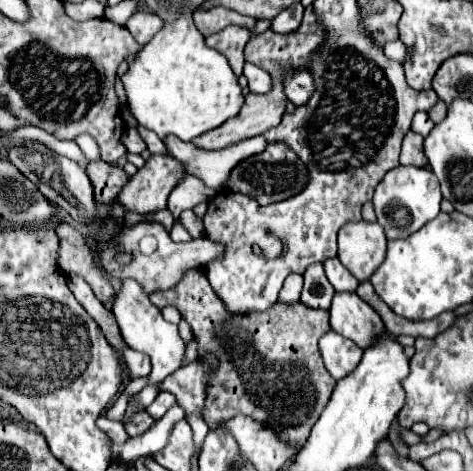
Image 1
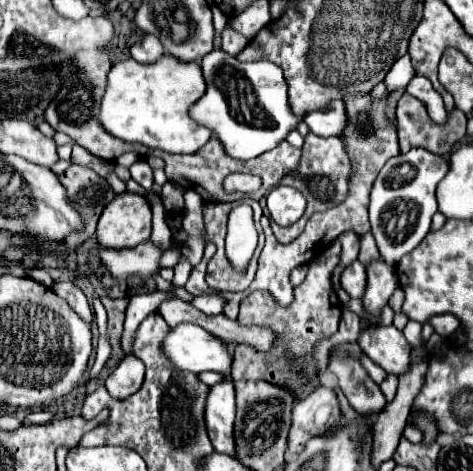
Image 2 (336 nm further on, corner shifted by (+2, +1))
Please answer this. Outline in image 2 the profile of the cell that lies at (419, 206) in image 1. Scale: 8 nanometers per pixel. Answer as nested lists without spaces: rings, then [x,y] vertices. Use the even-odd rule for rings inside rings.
[[[413,148],[407,154],[399,154],[387,160],[387,164],[381,168],[371,190],[369,218],[381,258],[389,266],[397,266],[397,262],[415,246],[419,246],[427,236],[431,218],[437,212],[435,186],[445,178],[447,172],[449,164],[445,162],[445,158],[425,148]]]

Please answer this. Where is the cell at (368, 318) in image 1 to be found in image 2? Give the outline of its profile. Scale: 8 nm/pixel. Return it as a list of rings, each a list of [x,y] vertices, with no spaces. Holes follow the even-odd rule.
[[[369,326],[359,336],[361,350],[387,374],[401,376],[411,366],[411,346],[395,326]]]

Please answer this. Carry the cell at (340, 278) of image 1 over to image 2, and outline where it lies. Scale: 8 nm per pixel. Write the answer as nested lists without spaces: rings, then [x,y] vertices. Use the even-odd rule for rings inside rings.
[[[355,260],[353,264],[349,264],[349,266],[343,270],[343,274],[341,274],[341,288],[347,290],[347,294],[349,294],[351,298],[363,298],[365,286],[367,286],[365,264],[361,264],[359,260]]]

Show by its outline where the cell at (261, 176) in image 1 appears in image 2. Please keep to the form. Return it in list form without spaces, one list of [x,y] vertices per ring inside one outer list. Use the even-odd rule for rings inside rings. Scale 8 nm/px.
[[[309,132],[305,136],[305,144],[303,144],[303,156],[301,156],[301,164],[299,164],[299,170],[285,176],[281,180],[281,184],[285,186],[295,186],[299,192],[303,192],[303,196],[307,198],[307,210],[303,214],[303,218],[299,222],[295,222],[293,226],[289,228],[281,228],[271,219],[270,213],[266,205],[266,195],[259,201],[263,210],[263,214],[270,219],[270,224],[275,238],[281,242],[281,244],[287,244],[287,242],[293,242],[305,228],[305,222],[311,214],[315,212],[321,212],[321,210],[329,210],[337,204],[341,204],[345,200],[345,194],[349,192],[349,178],[351,178],[351,162],[349,162],[349,156],[345,152],[345,144],[337,138],[319,138],[315,136],[313,132]]]

